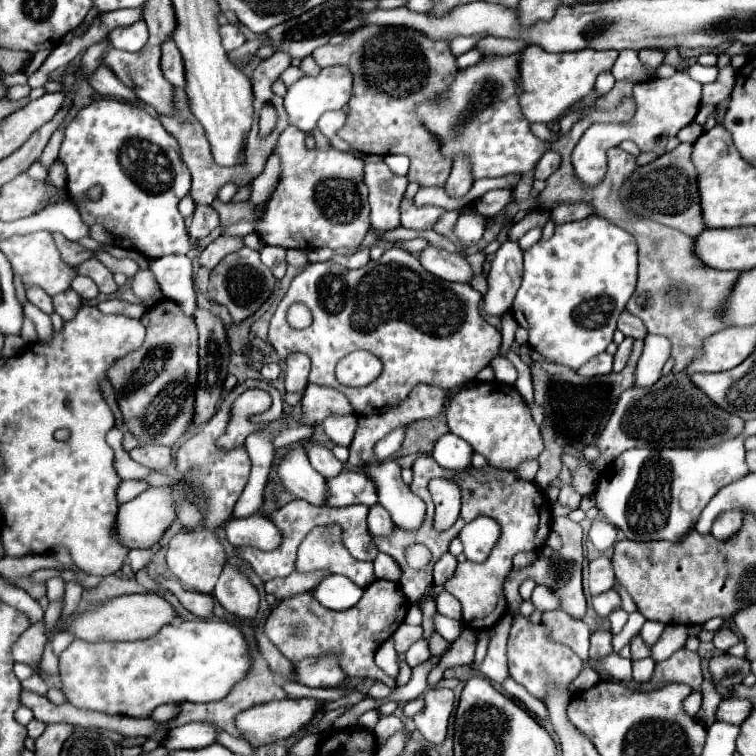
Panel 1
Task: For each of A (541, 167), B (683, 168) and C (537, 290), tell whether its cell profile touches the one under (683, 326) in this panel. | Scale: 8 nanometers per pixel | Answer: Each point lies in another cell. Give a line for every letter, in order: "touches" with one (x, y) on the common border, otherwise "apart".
A: touches (559, 161)
B: touches (644, 216)
C: touches (636, 250)

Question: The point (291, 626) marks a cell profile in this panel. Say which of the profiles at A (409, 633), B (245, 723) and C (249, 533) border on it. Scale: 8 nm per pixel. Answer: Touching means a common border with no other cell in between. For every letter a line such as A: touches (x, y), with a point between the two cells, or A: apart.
A: touches (396, 628)
B: apart
C: apart

